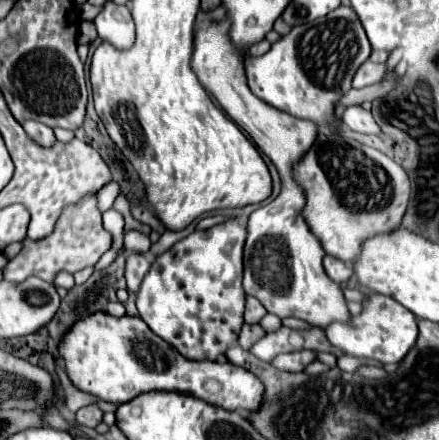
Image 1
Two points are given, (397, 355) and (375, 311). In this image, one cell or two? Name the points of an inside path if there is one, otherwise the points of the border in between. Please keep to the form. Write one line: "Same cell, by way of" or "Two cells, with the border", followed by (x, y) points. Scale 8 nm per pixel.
Same cell, by way of (388, 324)

